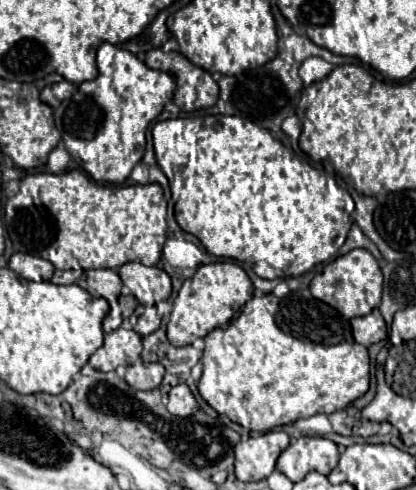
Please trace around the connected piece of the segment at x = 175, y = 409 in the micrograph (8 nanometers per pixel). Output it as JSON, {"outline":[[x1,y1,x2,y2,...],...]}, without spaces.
{"outline":[[176,385,172,387,172,391,168,393,170,401,168,401,168,411,176,417,188,417,196,411,196,399,190,393,188,385]]}

